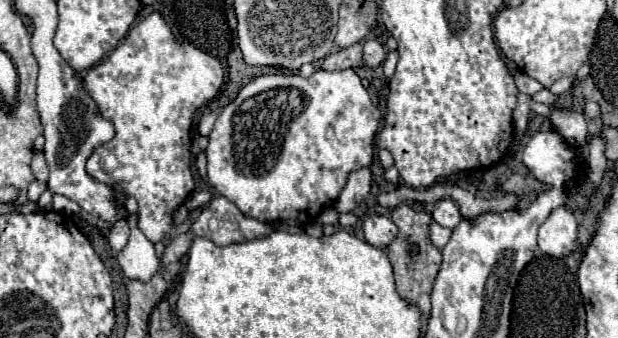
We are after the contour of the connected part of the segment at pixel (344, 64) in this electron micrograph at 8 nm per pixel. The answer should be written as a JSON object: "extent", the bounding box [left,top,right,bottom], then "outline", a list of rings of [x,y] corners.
{"extent":[321,44,363,70],"outline":[[[353,44],[345,50],[339,50],[335,52],[335,56],[331,54],[321,62],[323,70],[345,70],[345,68],[359,68],[359,66],[363,66],[361,44]]]}

